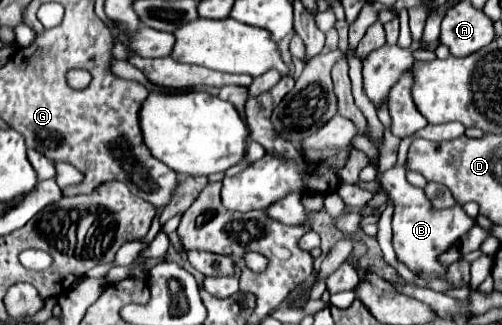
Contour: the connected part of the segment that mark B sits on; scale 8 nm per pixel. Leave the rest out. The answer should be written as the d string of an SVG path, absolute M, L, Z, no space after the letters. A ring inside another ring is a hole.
M406 165L400 166L399 169L387 169L383 173L379 173L379 177L375 181L359 181L357 184L362 189L379 193L385 191L391 201L393 201L393 249L397 255L397 261L403 263L411 273L419 275L421 279L425 279L427 289L437 291L437 293L447 293L451 289L455 289L449 281L445 281L447 275L447 265L443 265L439 261L439 257L449 251L473 225L475 221L463 211L461 205L449 207L445 211L435 211L435 207L431 207L431 201L427 199L423 189L413 187L406 179Z

